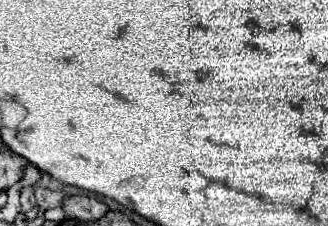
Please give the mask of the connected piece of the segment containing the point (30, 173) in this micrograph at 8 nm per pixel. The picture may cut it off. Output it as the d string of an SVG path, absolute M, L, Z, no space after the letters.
M28 165L24 170L24 175L20 181L22 187L33 186L40 179L41 175L42 173L39 169L32 165Z

